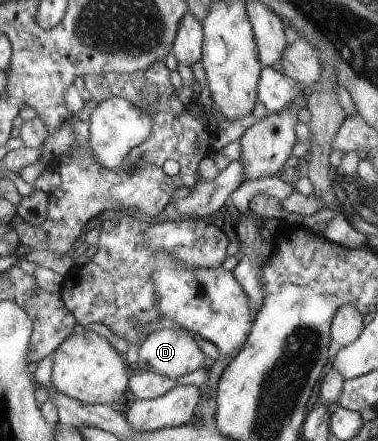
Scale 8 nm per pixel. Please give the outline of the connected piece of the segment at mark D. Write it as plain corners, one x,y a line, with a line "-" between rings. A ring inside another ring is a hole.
163,328
151,333
139,348
136,367
166,375
176,381
178,377
193,373
201,367
207,368
207,359
195,334
181,329

